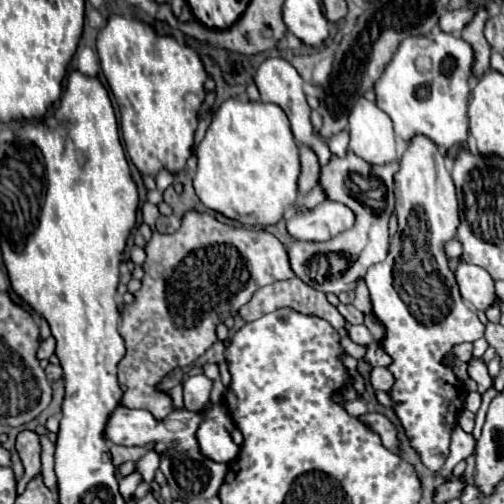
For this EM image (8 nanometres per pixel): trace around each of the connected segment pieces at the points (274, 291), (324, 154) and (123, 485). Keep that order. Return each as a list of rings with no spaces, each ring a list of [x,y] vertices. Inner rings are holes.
[[[292,277],[292,279],[284,279],[284,281],[276,281],[276,283],[270,283],[262,289],[258,289],[254,293],[254,297],[238,311],[240,317],[250,323],[250,321],[256,321],[260,319],[262,315],[266,313],[272,313],[272,311],[278,311],[278,309],[284,309],[284,307],[290,307],[302,315],[314,315],[314,317],[320,317],[320,319],[326,319],[332,327],[344,327],[344,317],[336,311],[336,307],[332,307],[326,299],[324,293],[318,293],[316,289],[310,289],[306,283],[298,281],[298,277]]]
[[[266,59],[256,75],[254,75],[254,81],[258,85],[258,91],[260,91],[260,99],[262,103],[276,103],[284,109],[284,113],[288,115],[288,121],[290,121],[290,127],[292,127],[292,133],[294,133],[294,139],[298,145],[308,145],[316,155],[318,155],[318,161],[320,161],[320,167],[328,165],[332,153],[330,149],[318,141],[318,137],[314,135],[314,129],[312,129],[312,123],[310,123],[310,107],[306,103],[306,97],[304,97],[304,91],[302,91],[302,77],[298,75],[298,71],[286,61],[286,59]]]
[[[132,471],[130,475],[126,475],[126,477],[122,477],[122,479],[118,481],[118,485],[120,485],[120,495],[124,497],[124,501],[132,499],[132,493],[136,491],[136,487],[138,487],[142,481],[144,481],[144,479],[142,479],[142,475],[140,475],[138,471]]]

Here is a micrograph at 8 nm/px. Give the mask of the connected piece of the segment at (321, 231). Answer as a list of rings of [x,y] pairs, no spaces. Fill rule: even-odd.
[[[322,201],[308,213],[296,213],[286,221],[288,233],[302,241],[326,241],[354,227],[354,211],[338,201]]]

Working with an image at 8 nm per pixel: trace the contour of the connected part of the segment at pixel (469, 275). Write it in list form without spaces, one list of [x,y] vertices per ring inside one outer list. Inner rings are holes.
[[[460,263],[460,267],[456,269],[456,281],[460,285],[460,293],[464,297],[464,301],[468,301],[470,305],[474,305],[480,311],[486,311],[488,307],[492,307],[498,297],[496,297],[496,289],[494,289],[494,279],[490,277],[490,273],[478,265],[468,265],[468,263]]]

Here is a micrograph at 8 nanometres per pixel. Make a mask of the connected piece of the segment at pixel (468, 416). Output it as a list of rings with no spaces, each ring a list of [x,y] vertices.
[[[464,409],[458,416],[458,425],[467,433],[471,433],[475,425],[475,414]]]

